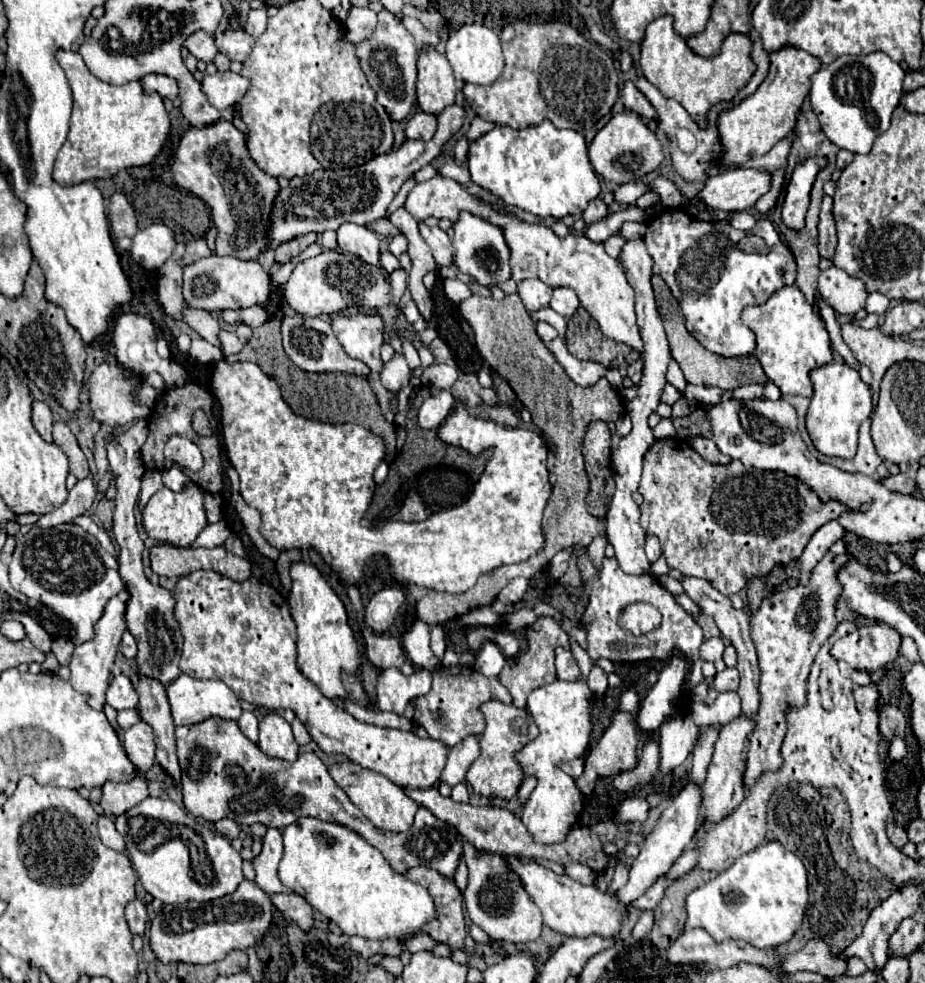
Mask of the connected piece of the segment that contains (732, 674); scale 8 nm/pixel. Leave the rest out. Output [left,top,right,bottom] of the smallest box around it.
[714,669,740,691]

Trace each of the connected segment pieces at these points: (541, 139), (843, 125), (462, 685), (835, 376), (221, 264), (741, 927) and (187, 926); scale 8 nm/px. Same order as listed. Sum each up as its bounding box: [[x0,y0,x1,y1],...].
[[468,121,600,217],[810,51,904,155],[412,667,512,747],[806,363,872,457],[184,253,272,311],[686,841,808,949],[150,881,272,963]]

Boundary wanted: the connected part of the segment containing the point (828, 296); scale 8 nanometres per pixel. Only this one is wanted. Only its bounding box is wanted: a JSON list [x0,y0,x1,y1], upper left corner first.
[818,267,866,315]

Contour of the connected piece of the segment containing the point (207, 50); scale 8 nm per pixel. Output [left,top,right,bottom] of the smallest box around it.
[184,31,218,63]

